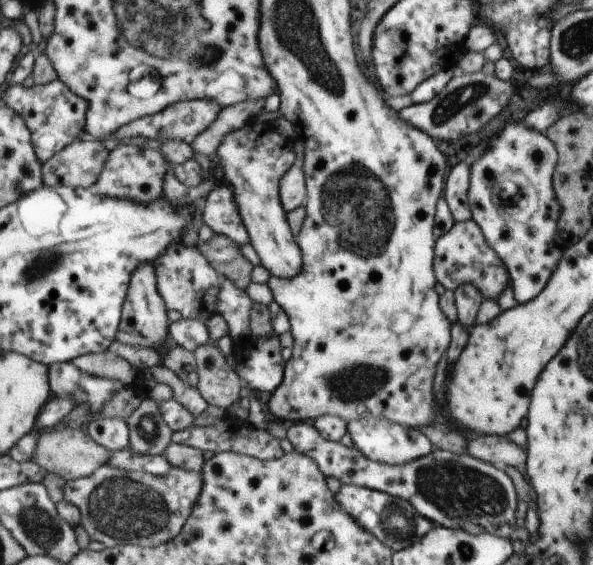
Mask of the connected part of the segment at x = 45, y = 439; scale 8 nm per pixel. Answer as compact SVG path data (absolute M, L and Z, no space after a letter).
M61 425L52 431L44 432L39 437L39 445L34 457L44 469L69 481L94 475L100 467L108 464L112 459L112 453L113 451L104 447L104 444L98 443L94 437L88 437L84 431Z

